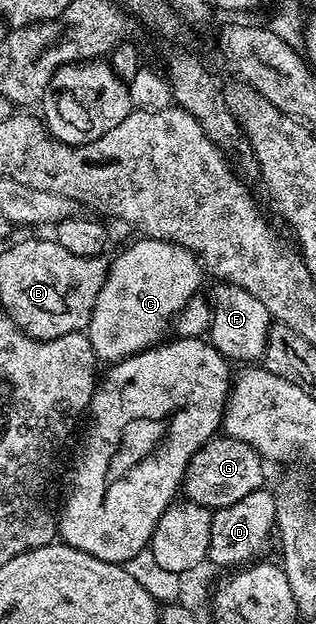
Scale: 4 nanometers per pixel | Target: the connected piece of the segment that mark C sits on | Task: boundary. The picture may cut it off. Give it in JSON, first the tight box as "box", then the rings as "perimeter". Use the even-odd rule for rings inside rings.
{"box":[87,237,203,364],"perimeter":[[[142,237],[127,247],[108,265],[106,280],[97,296],[87,327],[96,357],[102,363],[105,361],[105,364],[112,364],[160,343],[168,335],[166,332],[170,331],[176,314],[188,304],[189,298],[200,291],[201,274],[203,275],[203,267],[198,257],[179,244]]]}

